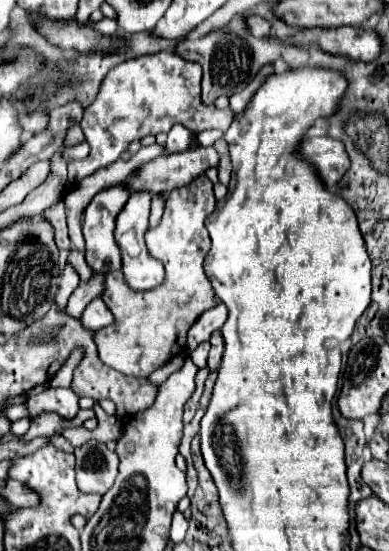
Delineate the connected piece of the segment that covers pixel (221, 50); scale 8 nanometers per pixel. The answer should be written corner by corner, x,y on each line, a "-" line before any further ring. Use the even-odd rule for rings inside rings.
234,17
224,31
214,31
200,37
198,41
180,41
176,53
188,61
196,61
204,69
202,79
202,101
214,103
220,95
232,95
242,91
264,65
274,65
278,59
286,61
286,69
300,69
308,65
308,51
296,47
284,47
276,39
252,39
246,33
244,17

